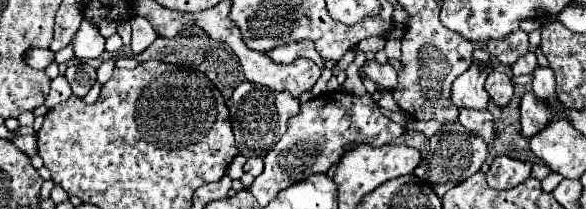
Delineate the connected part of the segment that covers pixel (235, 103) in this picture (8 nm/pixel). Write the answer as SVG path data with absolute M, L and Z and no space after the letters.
M242 82L240 86L236 86L228 102L228 108L230 108L230 122L234 128L236 146L240 154L264 158L286 132L288 120L300 112L300 100L294 98L290 92L276 92L260 84Z

